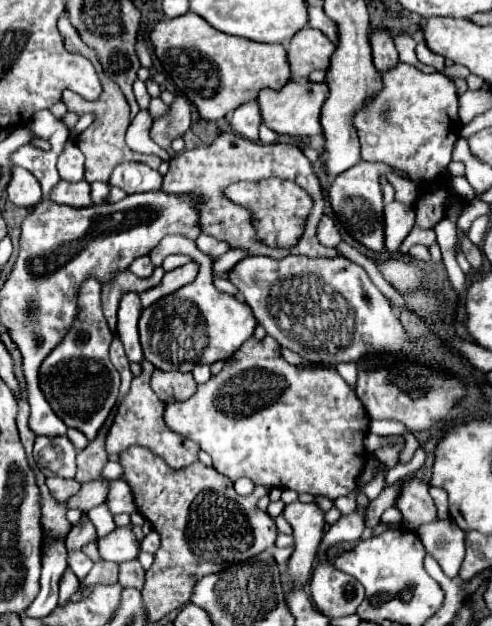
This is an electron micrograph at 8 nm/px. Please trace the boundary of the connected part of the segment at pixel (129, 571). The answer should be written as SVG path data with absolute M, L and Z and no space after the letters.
M138 560L134 562L122 562L120 568L118 568L118 582L124 586L124 588L138 588L142 590L142 584L144 584L144 570L140 566Z

